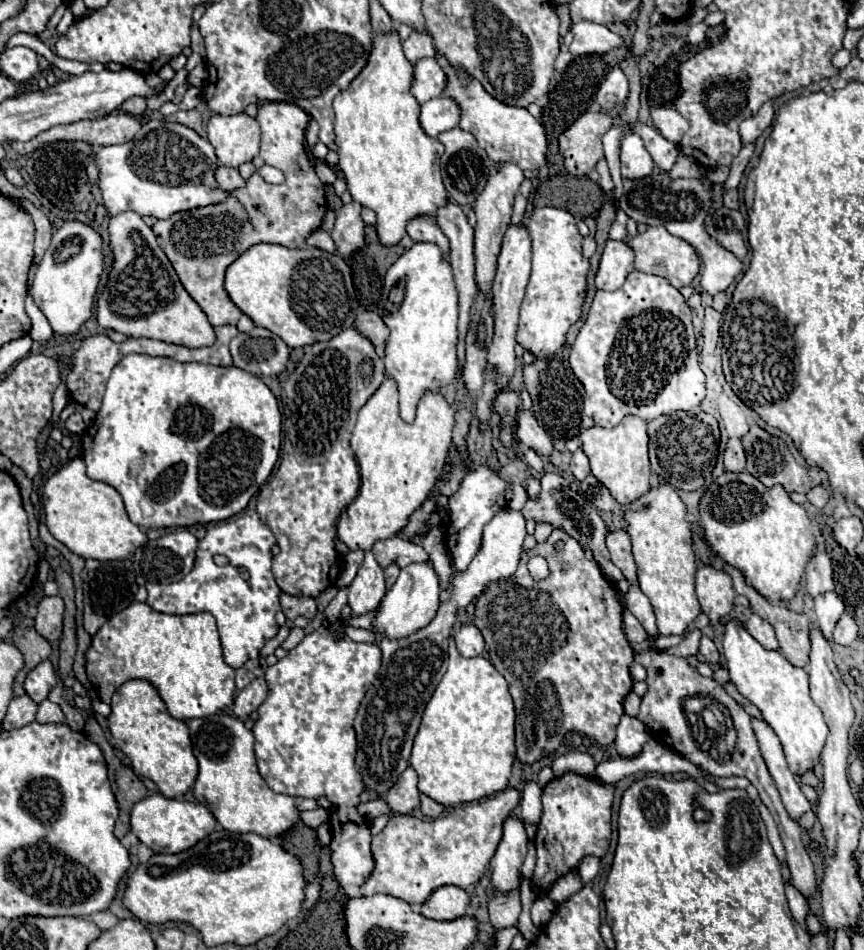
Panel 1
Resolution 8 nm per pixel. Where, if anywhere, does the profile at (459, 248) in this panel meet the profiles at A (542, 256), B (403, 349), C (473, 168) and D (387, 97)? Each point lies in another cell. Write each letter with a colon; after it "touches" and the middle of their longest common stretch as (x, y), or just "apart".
A: apart
B: touches (458, 307)
C: touches (457, 203)
D: touches (439, 207)

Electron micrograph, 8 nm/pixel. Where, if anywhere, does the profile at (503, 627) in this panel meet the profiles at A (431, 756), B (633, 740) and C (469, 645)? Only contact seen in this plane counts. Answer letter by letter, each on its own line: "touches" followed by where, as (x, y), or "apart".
A: touches (511, 698)
B: touches (615, 730)
C: touches (482, 636)

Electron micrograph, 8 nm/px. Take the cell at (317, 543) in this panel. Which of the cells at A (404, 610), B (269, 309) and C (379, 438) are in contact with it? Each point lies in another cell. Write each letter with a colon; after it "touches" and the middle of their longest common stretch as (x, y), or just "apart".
A: apart
B: touches (330, 338)
C: touches (355, 456)

